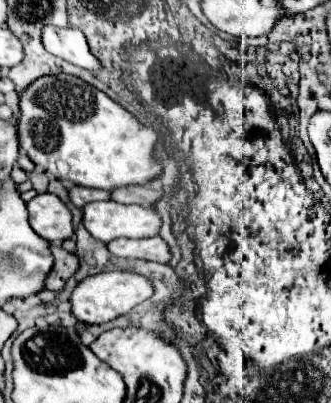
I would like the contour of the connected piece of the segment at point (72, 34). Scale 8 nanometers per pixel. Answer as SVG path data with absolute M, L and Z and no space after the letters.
M45 26L41 32L41 40L43 40L45 50L51 52L53 56L59 56L59 58L63 58L75 66L81 66L85 70L91 70L91 72L101 68L97 58L89 52L85 36L77 28Z

